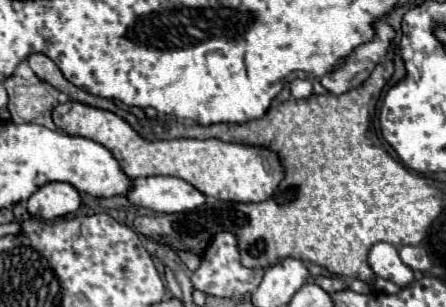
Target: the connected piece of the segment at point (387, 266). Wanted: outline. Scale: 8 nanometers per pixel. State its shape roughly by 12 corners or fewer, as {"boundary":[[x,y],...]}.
{"boundary":[[379,242],[369,250],[377,276],[401,288],[415,280],[397,246]]}

